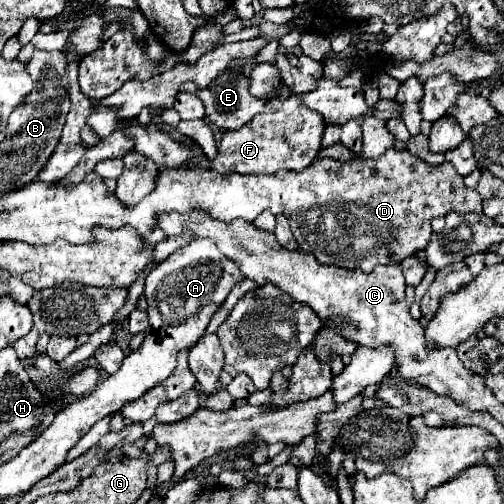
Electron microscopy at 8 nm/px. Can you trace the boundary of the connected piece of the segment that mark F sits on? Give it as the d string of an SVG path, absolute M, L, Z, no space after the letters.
M298 96L288 100L270 100L268 108L258 114L242 130L222 134L218 144L218 156L210 164L212 170L220 174L240 172L240 174L276 174L280 170L304 170L316 158L322 146L324 118L314 110L308 110Z

